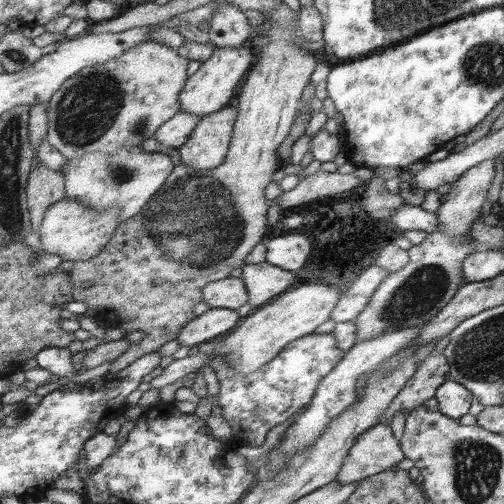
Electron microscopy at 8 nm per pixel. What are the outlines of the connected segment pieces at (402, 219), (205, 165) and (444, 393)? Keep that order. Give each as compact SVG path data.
M404 204L398 208L388 220L391 220L396 228L401 228L404 231L423 230L430 233L438 230L438 226L440 226L436 213L428 212L421 206L410 204Z
M226 106L219 112L204 116L189 140L179 149L185 166L208 170L220 167L230 151L230 136L235 130L239 108Z
M449 378L439 386L434 398L440 413L460 419L461 416L469 414L472 396L472 392L465 386Z

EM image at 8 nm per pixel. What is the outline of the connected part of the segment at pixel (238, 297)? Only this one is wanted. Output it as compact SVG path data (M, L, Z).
M228 277L208 283L203 288L203 300L210 309L225 308L237 311L240 306L250 302L250 293L241 278Z

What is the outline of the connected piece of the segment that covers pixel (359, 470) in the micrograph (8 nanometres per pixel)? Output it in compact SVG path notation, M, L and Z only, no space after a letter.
M380 422L356 439L334 481L348 484L368 479L406 460L407 455L390 424Z

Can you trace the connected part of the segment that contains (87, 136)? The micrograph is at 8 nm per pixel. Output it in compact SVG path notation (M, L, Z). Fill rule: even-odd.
M148 39L115 59L83 68L64 82L49 100L46 139L67 160L78 160L80 156L94 152L102 152L104 156L115 156L120 148L152 139L159 128L168 123L182 107L180 100L190 78L186 73L190 61L176 49Z

